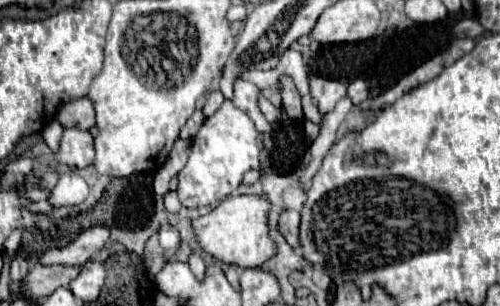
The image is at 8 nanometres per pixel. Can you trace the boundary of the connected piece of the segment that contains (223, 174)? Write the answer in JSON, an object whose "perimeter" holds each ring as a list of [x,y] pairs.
{"perimeter":[[[224,100],[224,104],[204,120],[200,132],[192,140],[188,162],[178,174],[178,198],[186,208],[216,206],[228,198],[242,184],[242,176],[258,164],[260,148],[252,120],[238,110],[232,100]]]}

